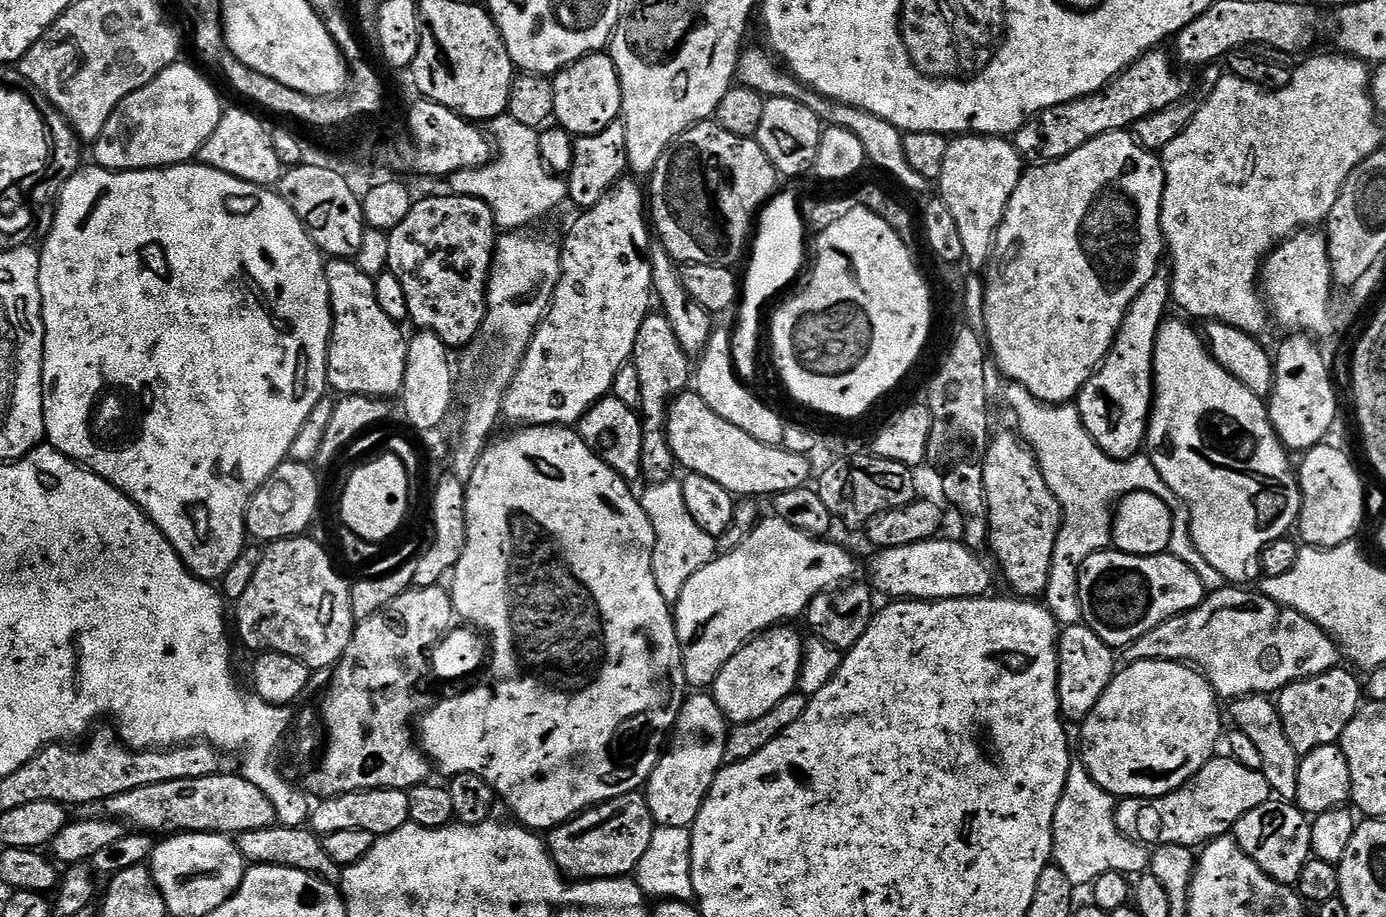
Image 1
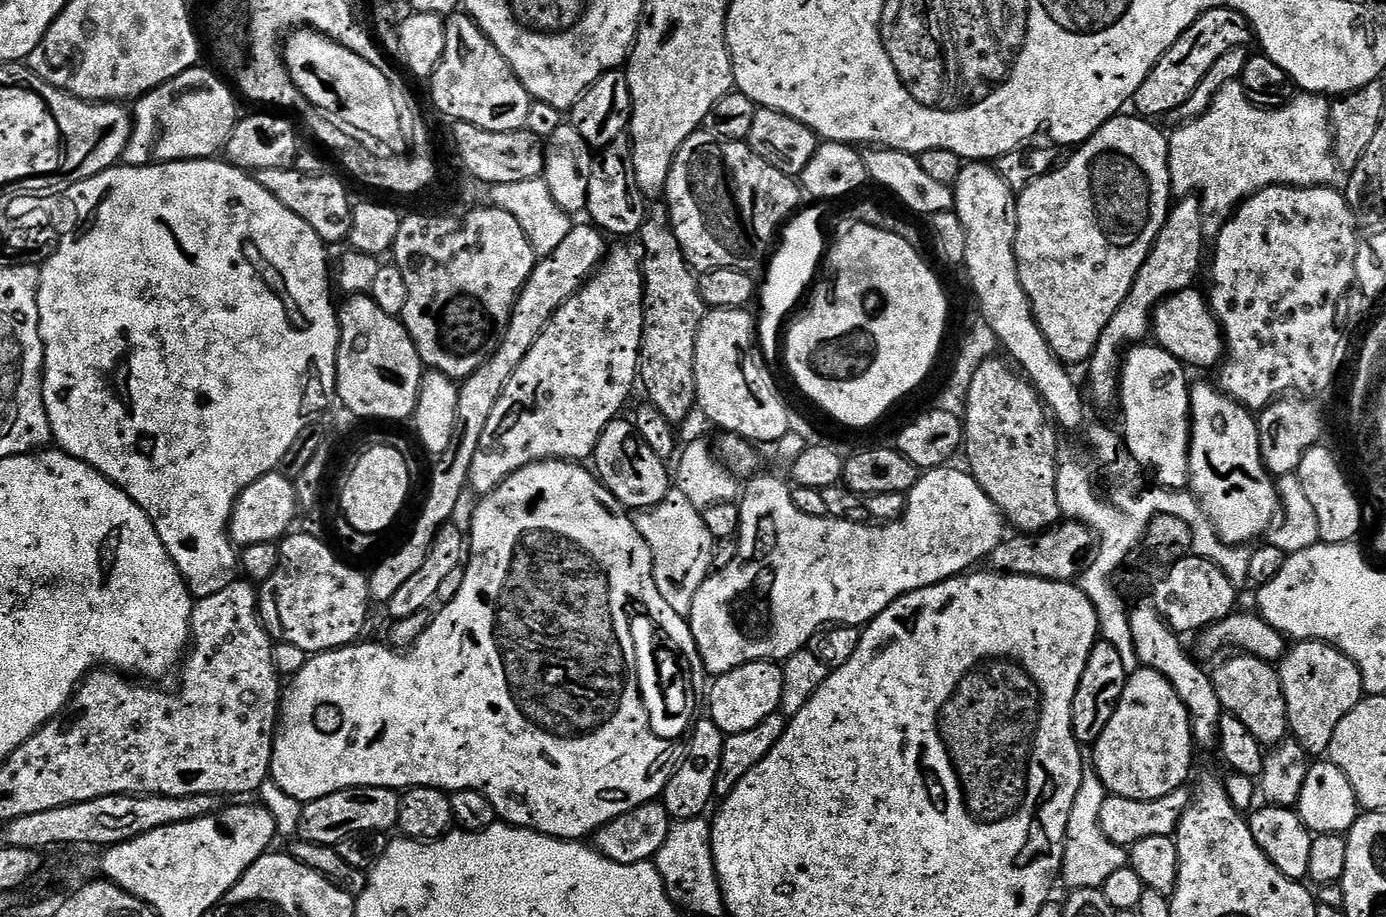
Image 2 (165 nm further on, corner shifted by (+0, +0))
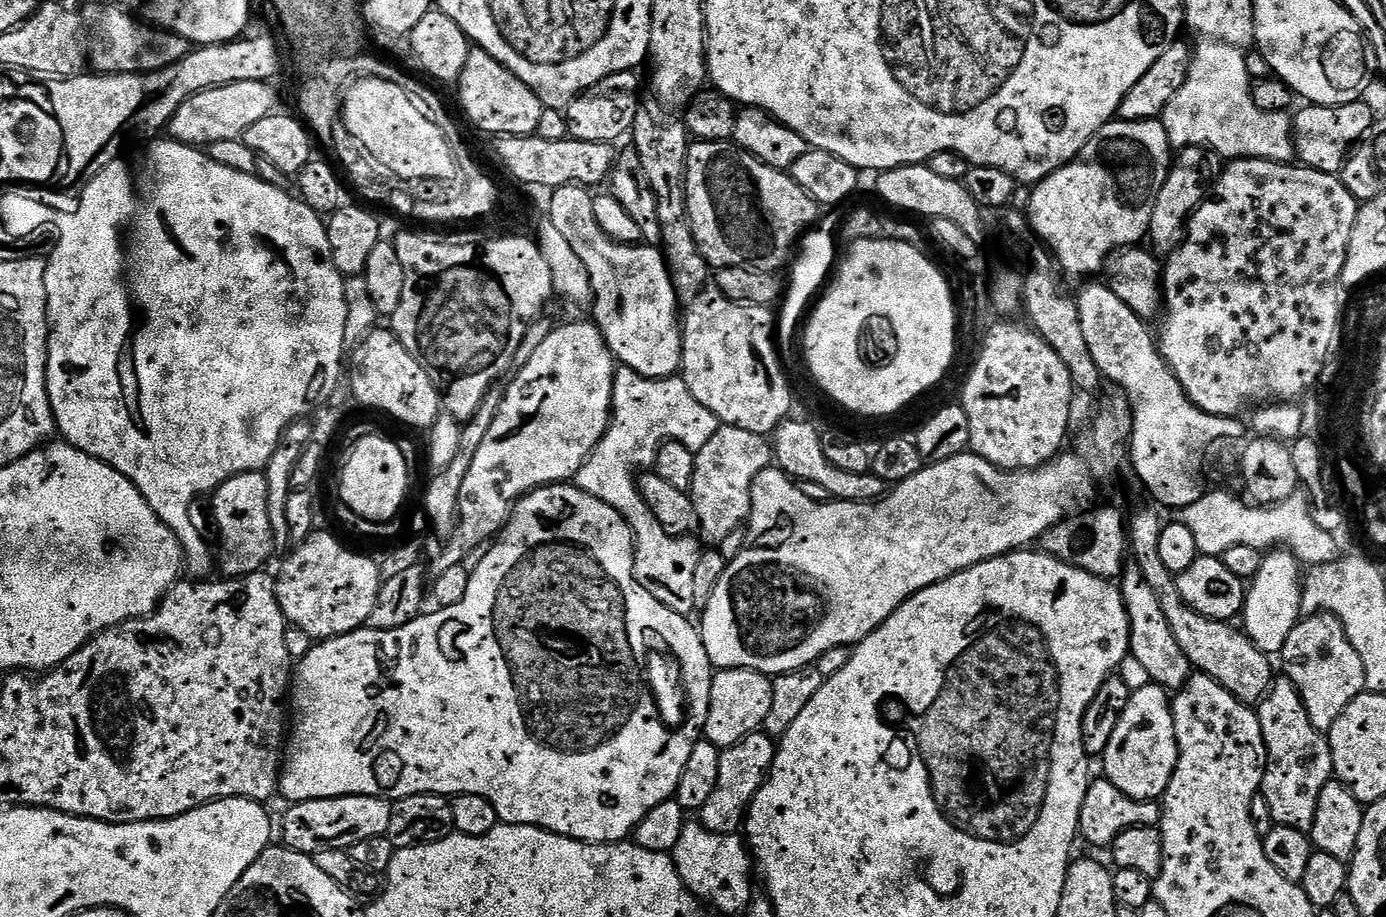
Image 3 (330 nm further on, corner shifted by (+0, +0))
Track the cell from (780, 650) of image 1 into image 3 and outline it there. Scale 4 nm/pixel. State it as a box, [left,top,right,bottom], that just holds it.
[703,668,772,749]

